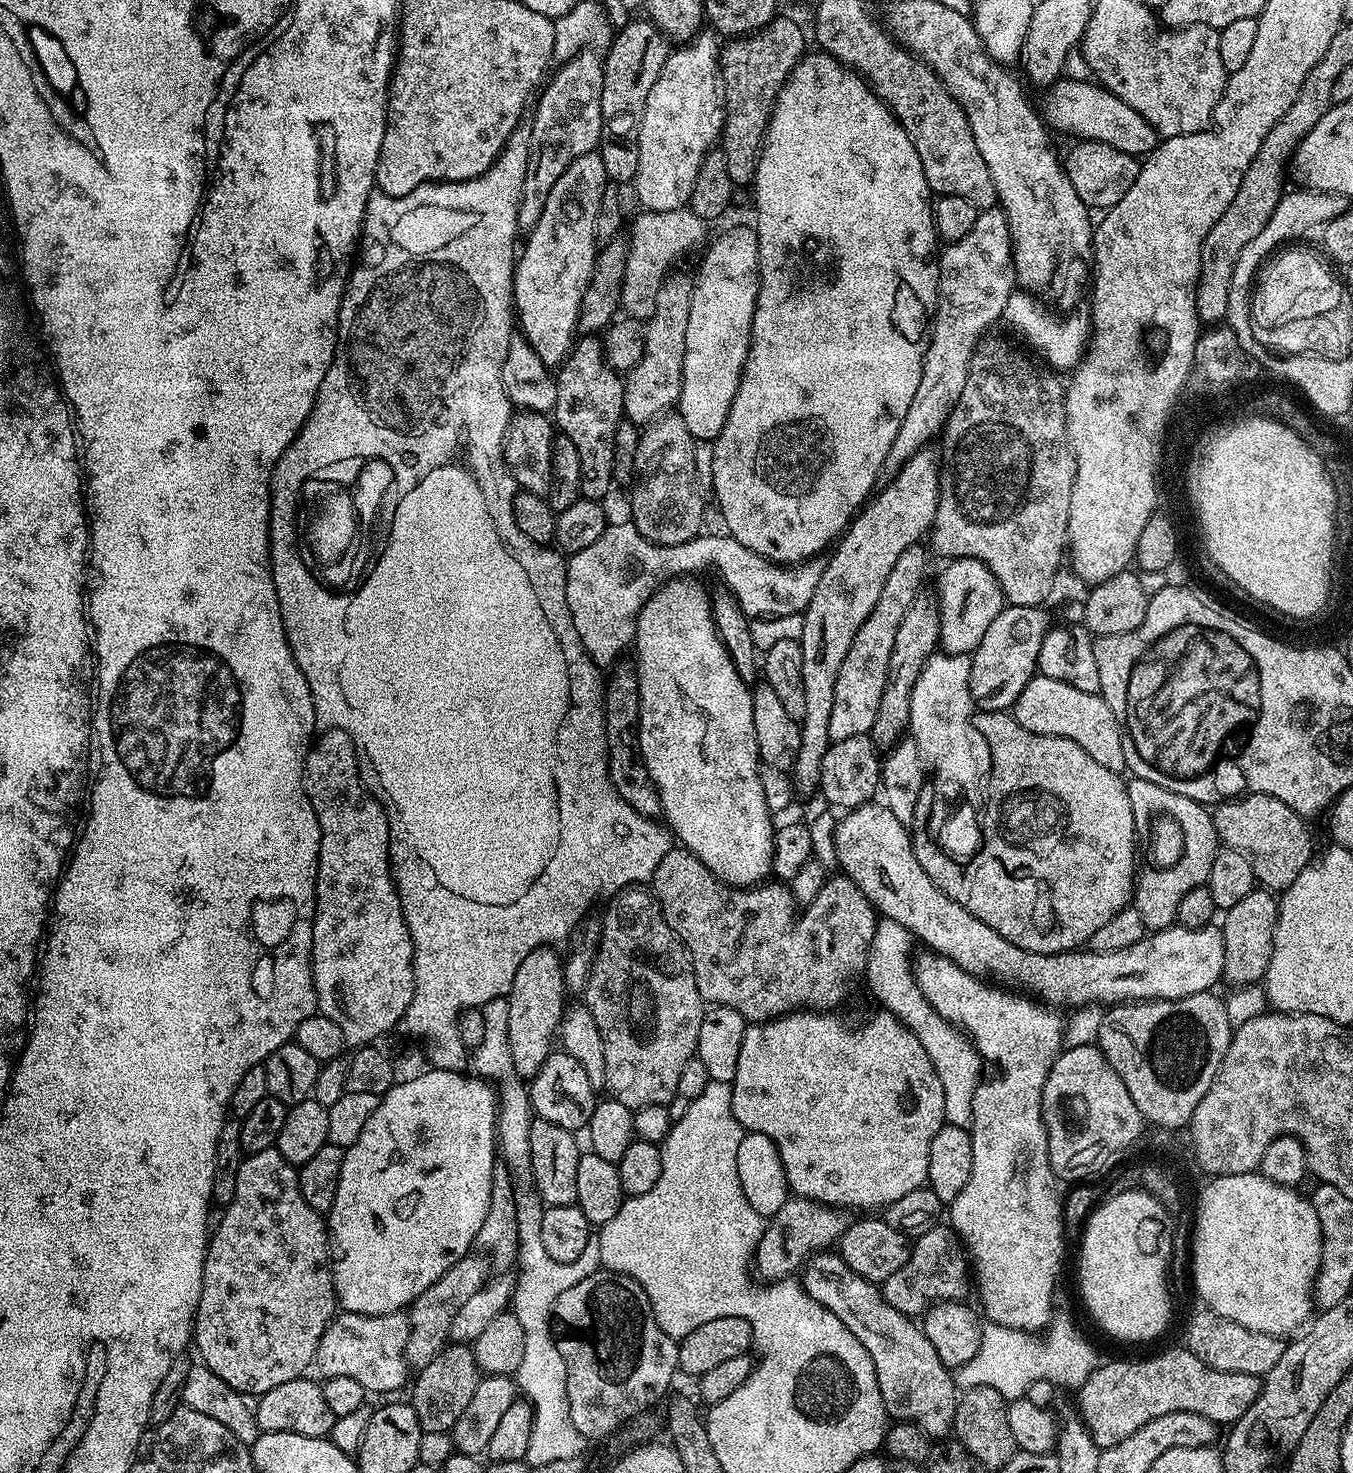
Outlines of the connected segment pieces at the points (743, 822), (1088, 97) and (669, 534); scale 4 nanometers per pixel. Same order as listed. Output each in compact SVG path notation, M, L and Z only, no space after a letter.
M672 578L661 583L660 587L656 589L656 593L644 603L642 610L636 616L634 667L640 695L640 749L642 758L646 762L646 770L660 795L660 811L673 837L689 852L694 853L725 884L746 888L767 881L772 876L772 851L774 850L774 838L772 837L774 816L768 811L766 796L760 781L762 761L758 750L758 738L754 734L753 691L750 689L749 681L744 680L738 674L726 646L721 642L719 633L716 632L709 593L704 593L703 588L692 580L695 579Z
M1061 78L1051 85L1047 89L1048 97L1044 100L1044 108L1042 107L1042 116L1047 127L1076 136L1072 138L1097 140L1137 158L1143 158L1156 149L1158 137L1154 126L1150 126L1150 122L1146 122L1146 118L1142 118L1138 110L1126 106L1122 98L1103 86L1092 84L1087 84L1084 80Z
M665 414L653 420L640 433L638 450L634 457L636 467L632 491L631 523L647 540L662 546L678 546L690 542L694 537L701 535L704 524L704 496L700 480L696 477L696 463L694 450L697 441L693 440L690 430L686 430L686 422L682 422L679 414Z

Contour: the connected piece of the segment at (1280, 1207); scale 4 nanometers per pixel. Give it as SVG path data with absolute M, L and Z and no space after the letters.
M1259 1171L1214 1176L1207 1182L1209 1184L1201 1190L1200 1201L1196 1204L1196 1233L1192 1236L1192 1280L1196 1283L1197 1294L1208 1303L1205 1305L1211 1311L1217 1312L1219 1316L1230 1322L1238 1322L1238 1326L1246 1326L1246 1330L1254 1330L1281 1338L1291 1337L1297 1330L1303 1329L1313 1315L1312 1290L1316 1286L1316 1275L1320 1272L1320 1263L1322 1262L1322 1230L1311 1199L1307 1195L1299 1196L1299 1191L1296 1188L1287 1188L1281 1184L1270 1182L1265 1176L1260 1175Z

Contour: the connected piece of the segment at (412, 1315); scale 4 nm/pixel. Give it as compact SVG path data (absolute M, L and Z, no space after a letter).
M469 1254L454 1262L454 1266L450 1266L450 1270L446 1270L446 1274L434 1282L434 1286L430 1286L410 1305L406 1312L410 1334L404 1351L409 1369L419 1370L434 1362L436 1355L449 1343L450 1322L454 1322L454 1316L458 1310L462 1310L464 1303L484 1287L489 1276L489 1261L483 1255Z

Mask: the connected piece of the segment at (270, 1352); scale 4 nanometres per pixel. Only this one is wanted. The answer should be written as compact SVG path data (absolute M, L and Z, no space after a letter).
M277 1148L262 1150L253 1156L245 1155L240 1162L240 1168L236 1172L236 1185L234 1186L234 1198L224 1208L222 1222L211 1233L208 1241L208 1253L204 1255L204 1277L202 1278L202 1294L196 1311L196 1323L194 1325L194 1348L200 1351L199 1359L236 1392L241 1392L245 1397L258 1398L263 1392L274 1390L274 1386L282 1386L282 1382L301 1379L309 1367L313 1367L318 1342L322 1334L327 1330L338 1312L338 1301L334 1282L332 1281L332 1269L330 1267L330 1241L328 1239L328 1225L321 1213L315 1212L310 1206L306 1206L306 1198L302 1198L300 1178L297 1169Z

